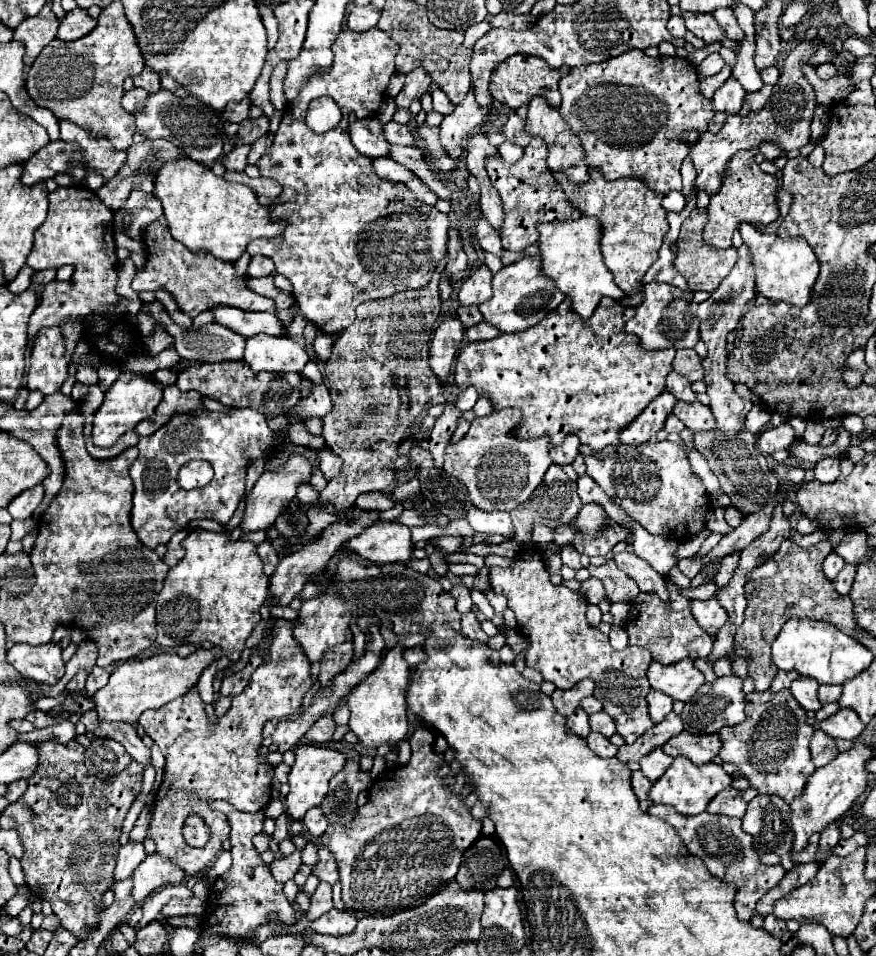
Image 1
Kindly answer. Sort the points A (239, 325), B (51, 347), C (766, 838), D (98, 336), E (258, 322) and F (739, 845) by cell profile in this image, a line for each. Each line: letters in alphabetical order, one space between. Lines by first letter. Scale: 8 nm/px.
A E
B
C
D
F

